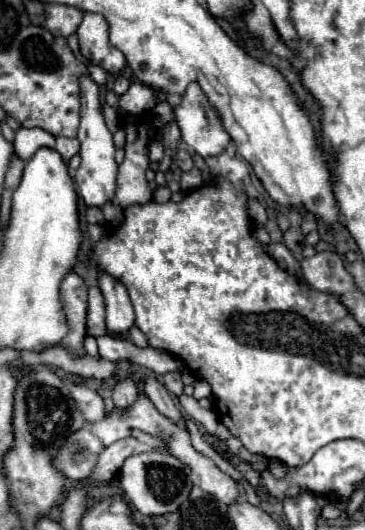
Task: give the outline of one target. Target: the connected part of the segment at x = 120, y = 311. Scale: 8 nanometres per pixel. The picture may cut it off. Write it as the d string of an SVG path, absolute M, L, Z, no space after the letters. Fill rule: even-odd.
M99 272L99 288L105 296L107 304L107 330L113 336L119 336L121 332L129 332L135 324L135 312L133 304L129 300L129 294L125 286L115 280L113 276Z

